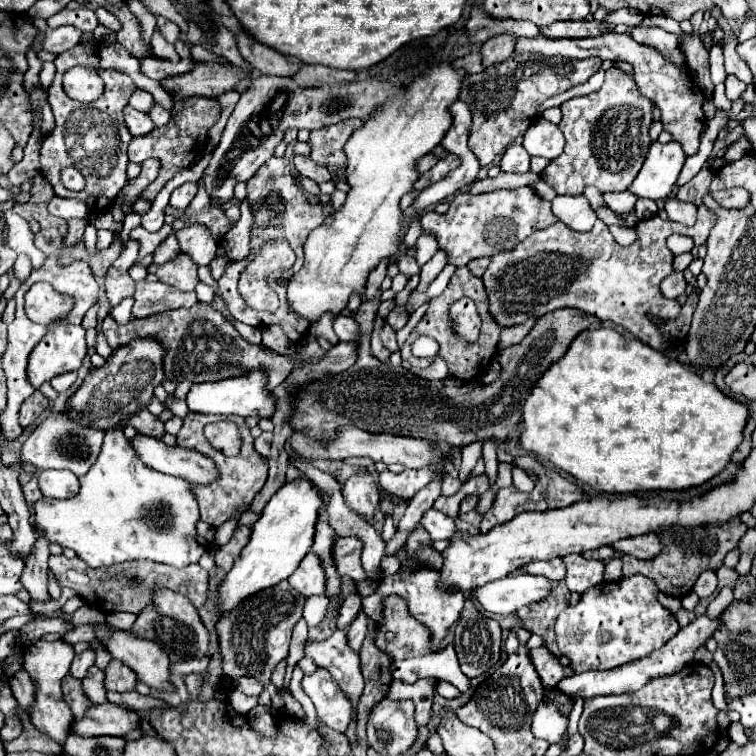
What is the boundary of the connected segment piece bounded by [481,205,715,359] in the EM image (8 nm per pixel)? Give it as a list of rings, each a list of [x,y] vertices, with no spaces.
[[[705,205],[699,207],[699,219],[693,227],[655,215],[639,221],[635,227],[639,239],[633,245],[623,247],[599,219],[589,233],[571,231],[565,223],[557,221],[547,229],[531,233],[511,251],[491,257],[491,263],[481,277],[489,297],[491,317],[499,327],[513,327],[525,323],[529,317],[539,319],[549,311],[575,307],[601,321],[621,325],[635,339],[675,359],[681,353],[681,345],[679,349],[669,345],[647,317],[647,313],[653,313],[659,319],[673,319],[681,311],[681,305],[675,299],[665,299],[659,291],[659,283],[673,271],[673,253],[667,249],[665,239],[673,233],[691,233],[689,237],[698,247],[708,239],[714,223],[715,213]]]

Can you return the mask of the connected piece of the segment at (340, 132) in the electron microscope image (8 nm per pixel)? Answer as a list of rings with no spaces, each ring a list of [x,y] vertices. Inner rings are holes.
[[[349,119],[337,125],[329,125],[317,131],[311,131],[311,159],[317,165],[329,167],[329,169],[343,169],[347,165],[347,157],[343,153],[343,145],[347,143],[347,139],[351,137],[351,133],[355,129],[359,129],[359,125],[363,125],[363,121],[359,119]]]

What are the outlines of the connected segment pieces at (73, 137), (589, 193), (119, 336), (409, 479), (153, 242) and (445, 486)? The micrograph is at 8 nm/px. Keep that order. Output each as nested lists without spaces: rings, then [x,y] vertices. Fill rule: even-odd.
[[[79,43],[79,45],[71,47],[69,51],[57,55],[57,59],[55,59],[57,73],[55,73],[55,81],[49,89],[47,101],[53,109],[57,125],[55,125],[55,131],[51,135],[47,135],[41,143],[41,173],[53,185],[57,197],[83,199],[87,203],[89,211],[99,213],[115,201],[117,193],[121,191],[121,187],[127,181],[125,169],[129,163],[127,161],[127,145],[131,141],[131,133],[127,131],[127,127],[123,123],[123,107],[129,103],[129,97],[133,95],[137,85],[123,71],[105,69],[103,71],[105,93],[95,103],[73,101],[65,95],[65,91],[61,87],[61,77],[67,69],[71,69],[73,65],[79,65],[81,61],[97,61],[99,63],[99,55],[93,53],[89,45]],[[65,167],[75,167],[83,173],[83,177],[87,181],[83,191],[79,191],[79,193],[61,191],[61,171]]]
[[[587,187],[587,189],[583,191],[583,195],[589,199],[589,203],[591,203],[591,207],[593,207],[593,209],[599,209],[599,207],[603,207],[603,205],[605,205],[603,195],[601,195],[595,187]]]
[[[197,303],[191,309],[175,309],[165,311],[159,315],[151,315],[147,319],[131,317],[129,323],[119,325],[113,317],[105,317],[101,323],[101,329],[107,337],[107,343],[111,349],[125,347],[137,337],[151,337],[157,339],[165,349],[167,355],[163,357],[163,373],[165,379],[179,383],[183,379],[189,379],[193,383],[203,381],[219,381],[235,375],[243,375],[253,367],[265,367],[269,375],[269,389],[275,389],[285,381],[285,377],[297,367],[305,363],[317,363],[323,359],[325,351],[317,345],[313,335],[305,335],[303,341],[297,345],[297,355],[293,357],[281,357],[277,353],[265,353],[261,345],[251,345],[245,341],[239,331],[213,307],[207,303]]]
[[[429,467],[425,469],[405,469],[403,473],[391,473],[383,471],[379,475],[379,485],[391,495],[397,495],[401,499],[411,499],[419,489],[423,489],[427,483],[431,483],[435,477]]]
[[[141,225],[133,229],[129,238],[136,240],[139,242],[139,257],[137,257],[136,264],[145,257],[145,255],[149,255],[149,253],[153,253],[157,247],[159,247],[159,243],[165,239],[171,233],[171,227],[169,225],[163,225],[157,233],[151,233],[151,231],[147,231]]]
[[[445,473],[442,480],[441,494],[444,496],[454,495],[462,486],[463,484],[460,482],[459,478],[453,478],[449,474]]]

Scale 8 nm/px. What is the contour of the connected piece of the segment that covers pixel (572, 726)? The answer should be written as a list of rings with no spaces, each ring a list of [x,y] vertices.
[[[575,699],[575,705],[573,705],[571,715],[569,715],[569,731],[567,731],[569,735],[577,733],[577,721],[581,717],[581,711],[583,711],[583,701],[581,699]]]

